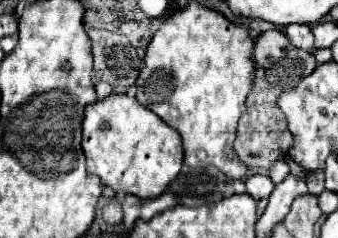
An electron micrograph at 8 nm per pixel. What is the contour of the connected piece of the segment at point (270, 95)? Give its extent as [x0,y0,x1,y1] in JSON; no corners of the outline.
[235,29,317,169]

